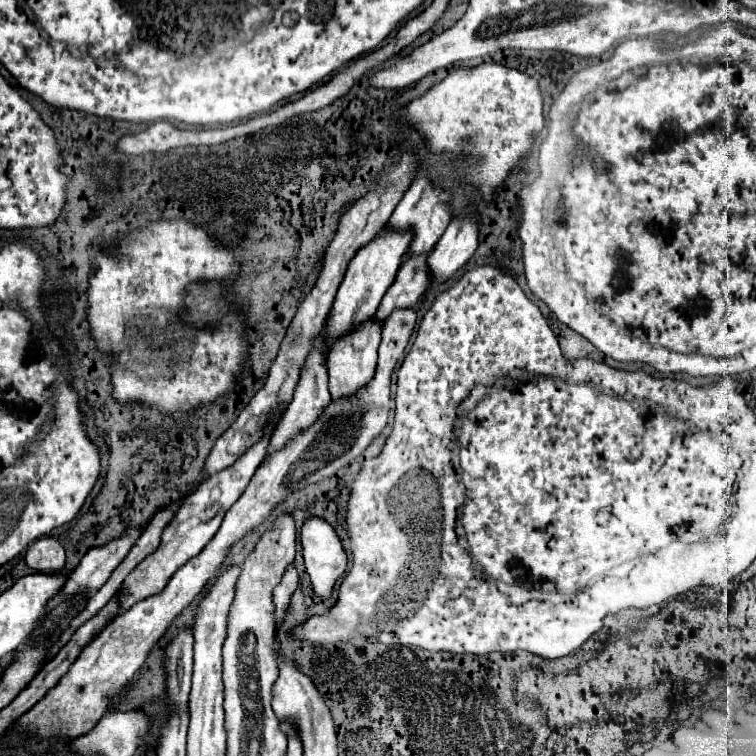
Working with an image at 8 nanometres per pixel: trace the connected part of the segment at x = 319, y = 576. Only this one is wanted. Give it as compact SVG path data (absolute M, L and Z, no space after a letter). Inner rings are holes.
M311 516L301 526L305 568L317 596L329 598L337 578L347 568L347 554L337 530L321 516Z

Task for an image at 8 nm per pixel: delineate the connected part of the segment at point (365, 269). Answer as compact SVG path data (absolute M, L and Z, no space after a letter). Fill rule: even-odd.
M379 232L373 242L369 242L365 248L361 248L355 258L349 262L349 268L345 272L345 278L337 290L335 302L329 310L329 316L325 320L325 350L329 352L333 342L337 342L337 338L341 338L341 334L351 334L353 330L357 330L357 326L361 326L363 320L369 320L383 294L387 292L387 288L393 284L397 268L401 266L401 256L407 250L411 240L411 234L387 234L387 232Z

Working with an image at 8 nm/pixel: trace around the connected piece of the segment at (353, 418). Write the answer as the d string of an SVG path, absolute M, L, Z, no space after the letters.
M411 308L395 310L385 320L383 338L379 344L377 372L375 372L375 378L369 382L369 386L357 392L353 398L331 402L323 418L315 426L295 436L285 450L275 452L269 458L269 462L255 472L255 476L251 478L241 498L225 514L221 528L211 538L211 542L205 546L205 550L201 550L201 554L197 554L187 564L183 564L171 576L171 580L159 594L153 594L141 602L135 602L127 612L119 614L117 620L113 620L101 632L101 638L95 638L83 650L83 654L77 658L69 674L65 674L65 678L61 678L61 682L53 690L49 690L45 698L37 702L21 718L21 722L27 724L27 728L33 734L43 736L43 738L49 738L49 736L75 738L75 736L89 732L99 722L99 718L105 714L111 696L115 696L133 678L133 674L143 666L147 654L165 636L165 632L177 620L177 616L197 598L197 594L203 592L203 588L209 582L215 580L217 570L223 566L231 548L239 540L243 540L249 532L263 526L269 520L273 508L279 502L285 502L285 498L291 492L337 474L343 466L351 464L371 446L371 442L387 426L387 416L391 408L389 404L391 374L411 340L415 320L417 320L417 314Z

